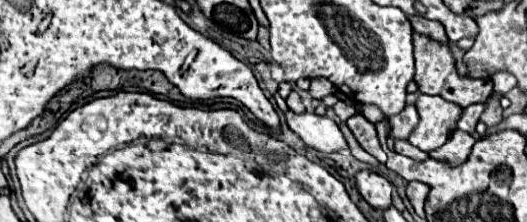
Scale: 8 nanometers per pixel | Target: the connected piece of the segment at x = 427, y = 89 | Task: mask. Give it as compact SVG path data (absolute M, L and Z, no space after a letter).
M413 31L413 57L415 57L415 77L419 91L425 95L439 95L445 101L451 101L459 107L469 107L473 103L485 103L493 93L493 81L491 79L473 79L473 77L461 77L455 69L455 59L449 49L449 45L433 41L425 35L419 35Z

